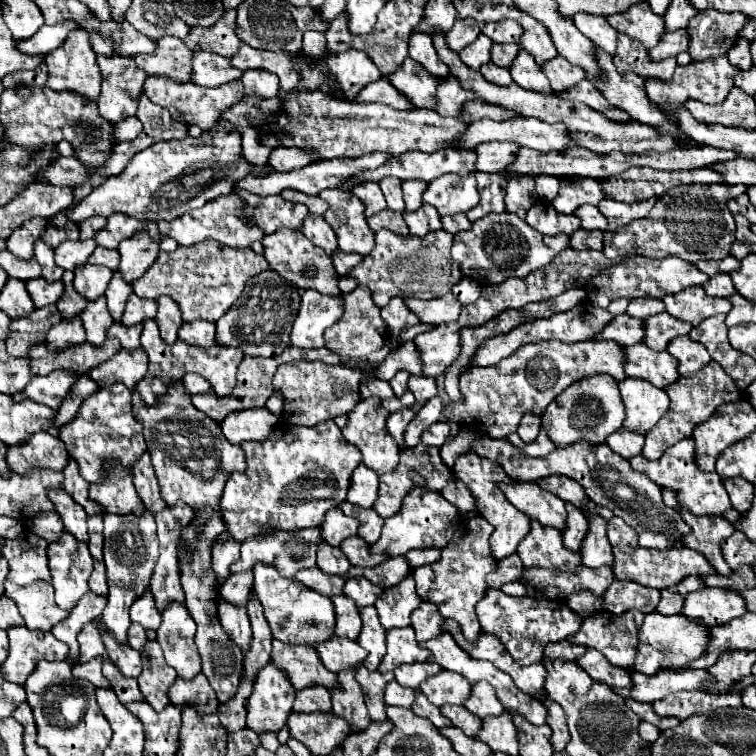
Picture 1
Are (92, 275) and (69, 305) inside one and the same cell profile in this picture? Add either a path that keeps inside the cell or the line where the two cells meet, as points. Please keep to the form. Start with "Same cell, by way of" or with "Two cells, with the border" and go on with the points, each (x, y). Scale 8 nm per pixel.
Two cells, with the border (74, 273), (73, 285), (75, 291), (78, 292), (79, 295), (82, 295), (83, 299), (87, 300), (87, 303)

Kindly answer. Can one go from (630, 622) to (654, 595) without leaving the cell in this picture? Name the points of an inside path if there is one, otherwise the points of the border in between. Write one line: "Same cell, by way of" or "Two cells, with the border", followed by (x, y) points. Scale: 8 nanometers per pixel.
Two cells, with the border (605, 611), (620, 617), (624, 612), (636, 609), (645, 615)

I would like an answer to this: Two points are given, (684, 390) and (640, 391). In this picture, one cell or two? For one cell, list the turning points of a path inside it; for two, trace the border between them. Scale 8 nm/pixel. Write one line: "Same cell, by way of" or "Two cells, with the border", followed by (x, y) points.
Two cells, with the border (645, 437), (649, 435), (650, 430), (669, 412), (670, 397), (665, 391)

